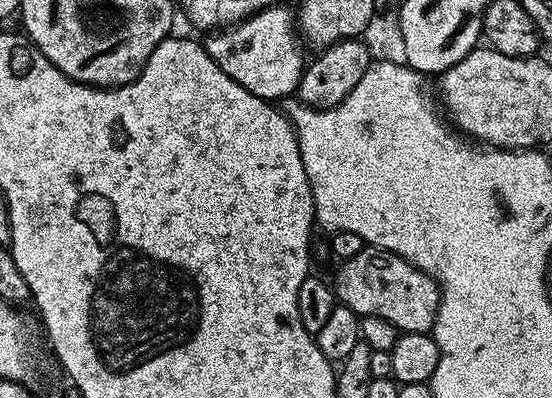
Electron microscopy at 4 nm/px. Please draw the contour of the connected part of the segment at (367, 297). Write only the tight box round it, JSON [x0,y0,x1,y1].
[333,246,439,333]

